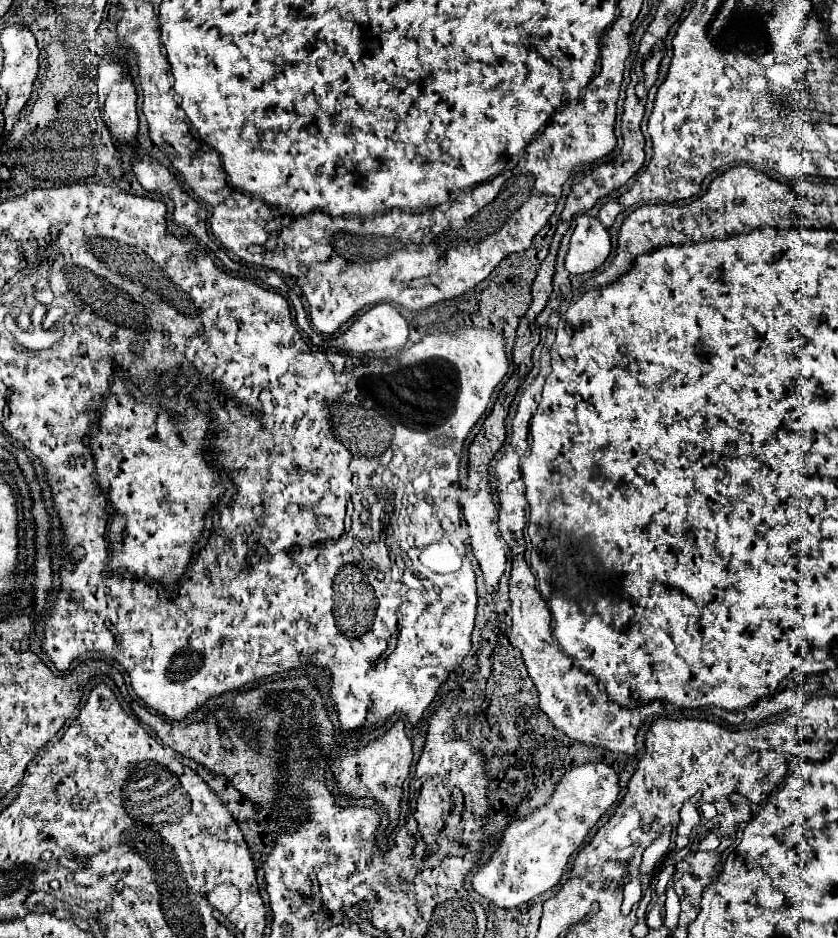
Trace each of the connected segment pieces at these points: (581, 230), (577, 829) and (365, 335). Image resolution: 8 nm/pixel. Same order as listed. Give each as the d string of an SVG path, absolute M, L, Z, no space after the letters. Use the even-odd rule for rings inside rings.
M581 214L575 222L569 250L565 258L565 270L569 274L593 272L603 264L611 252L611 242L605 226L587 214Z
M587 762L571 768L561 778L547 804L505 826L497 850L471 878L473 890L499 908L515 908L551 890L561 880L569 856L583 844L591 826L617 802L617 794L617 774L607 764ZM539 818L545 818L545 822L539 822Z
M381 302L363 312L347 332L335 336L331 346L349 352L381 352L401 348L407 342L407 336L407 322L399 310Z

